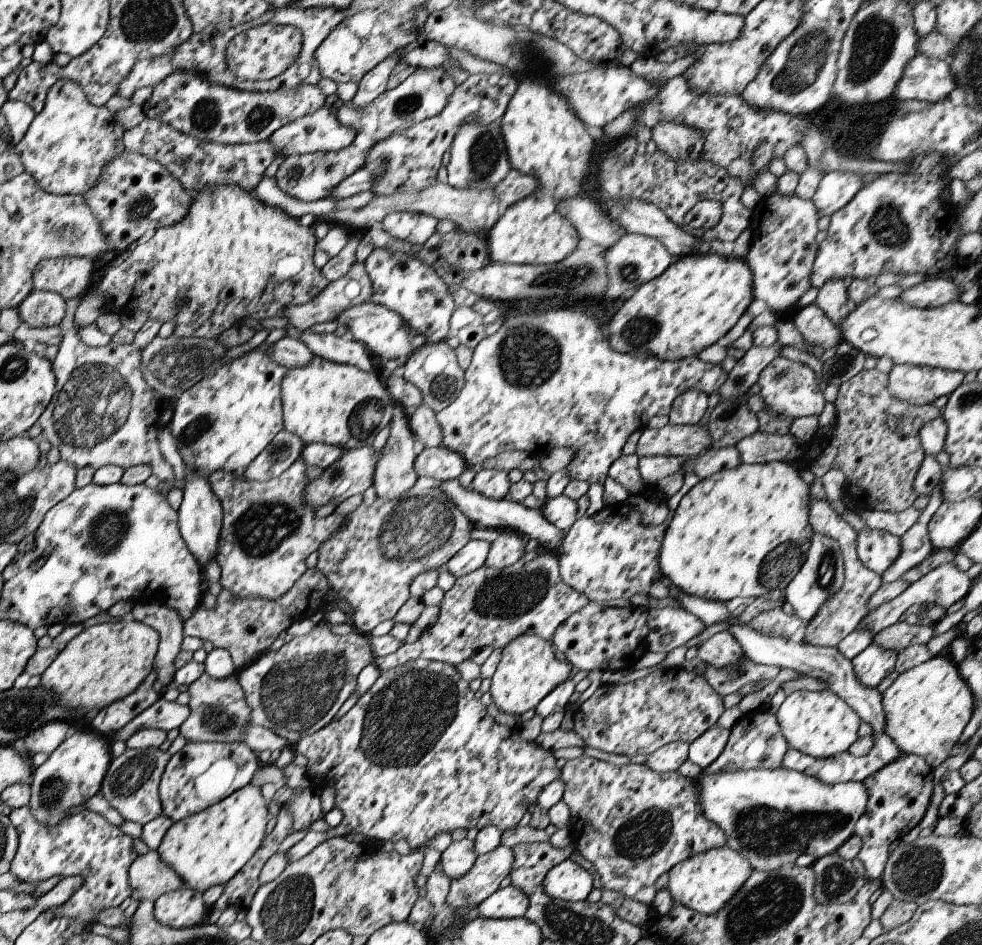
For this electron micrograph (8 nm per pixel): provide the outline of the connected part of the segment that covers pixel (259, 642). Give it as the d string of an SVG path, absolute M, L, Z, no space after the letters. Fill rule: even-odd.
M310 568L294 582L290 590L274 601L259 597L238 597L223 588L214 608L206 608L201 603L190 618L183 622L183 637L196 637L212 642L215 648L226 648L237 671L240 671L258 659L258 656L268 652L281 632L295 622L318 617L329 605L342 610L347 615L347 621L350 620L351 608L330 588L326 576L319 569Z

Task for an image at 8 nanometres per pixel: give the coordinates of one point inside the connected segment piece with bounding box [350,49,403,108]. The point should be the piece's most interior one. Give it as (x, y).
(374, 83)

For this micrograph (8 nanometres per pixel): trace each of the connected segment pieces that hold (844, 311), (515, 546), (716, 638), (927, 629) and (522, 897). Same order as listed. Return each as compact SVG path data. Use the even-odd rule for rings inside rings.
M842 279L828 280L819 290L815 304L839 328L839 323L851 312L846 306L848 282Z
M502 530L491 544L486 565L493 568L507 568L514 565L526 553L526 540L520 533Z
M726 631L714 634L706 642L702 642L698 646L698 657L706 665L721 668L738 663L745 655L734 636L729 631Z
M906 621L898 622L875 635L873 643L886 649L900 651L911 645L926 645L934 636L935 623L929 626L910 626Z
M511 884L496 889L489 898L478 905L476 916L488 919L516 919L525 917L529 906L529 897Z

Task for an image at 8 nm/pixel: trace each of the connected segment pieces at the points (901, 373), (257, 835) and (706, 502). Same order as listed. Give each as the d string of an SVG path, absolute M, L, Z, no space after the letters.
M894 365L889 373L889 392L903 402L921 406L932 403L941 396L950 396L960 384L965 382L965 373L959 371L943 370L939 367Z
M248 783L244 788L233 792L221 801L172 824L162 838L156 852L160 854L162 862L171 866L172 870L178 873L180 880L184 882L184 886L203 894L213 886L226 885L231 878L236 876L238 870L244 868L246 862L260 848L260 844L266 836L268 821L273 813L269 805L266 804L264 796L262 796L262 789Z
M773 461L765 464L741 463L735 468L722 470L713 476L702 479L701 482L698 482L698 484L680 500L680 505L676 508L676 512L674 512L674 518L672 518L672 522L670 522L670 525L667 527L665 538L661 545L659 568L663 576L670 580L676 588L681 589L686 595L698 596L714 601L729 602L736 597L750 600L752 598L757 599L760 596L766 597L770 593L783 592L807 560L811 546L811 537L814 534L809 522L811 498L811 486L802 480L799 474L799 468L781 461Z

